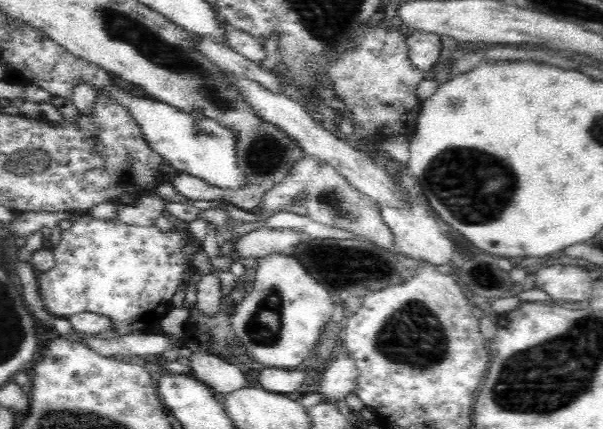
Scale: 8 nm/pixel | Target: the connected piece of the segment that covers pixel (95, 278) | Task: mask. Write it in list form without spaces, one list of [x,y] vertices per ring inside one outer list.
[[[85,213],[74,221],[74,224],[66,230],[61,232],[61,240],[56,246],[51,246],[52,254],[55,260],[51,269],[36,272],[37,284],[39,288],[39,296],[43,301],[43,306],[47,312],[52,314],[58,314],[58,316],[72,316],[79,312],[96,312],[98,314],[104,314],[112,320],[114,320],[114,330],[120,332],[120,336],[126,336],[128,334],[144,334],[152,331],[152,326],[162,320],[162,316],[169,312],[168,306],[170,300],[174,294],[176,294],[176,288],[178,284],[186,284],[188,280],[188,274],[186,274],[186,260],[184,260],[184,248],[186,248],[186,240],[180,232],[170,232],[170,234],[164,234],[160,232],[156,225],[154,226],[136,226],[135,224],[124,223],[117,220],[118,224],[112,224],[112,222],[106,222],[106,220],[98,220],[98,218],[91,217]]]

